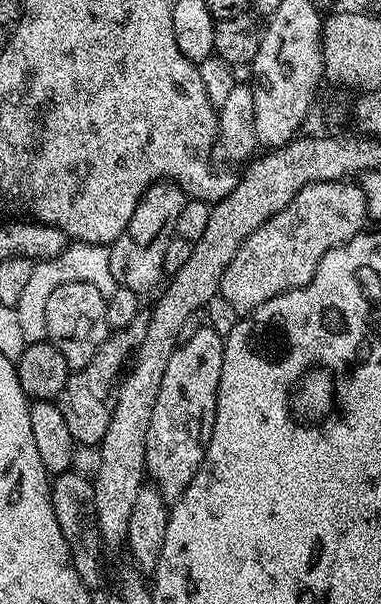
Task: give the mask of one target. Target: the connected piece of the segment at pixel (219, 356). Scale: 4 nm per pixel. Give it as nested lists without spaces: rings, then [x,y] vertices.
[[[209,327],[191,333],[177,345],[174,355],[170,355],[146,439],[147,476],[169,503],[175,503],[186,487],[190,487],[190,479],[194,479],[206,455],[214,431],[218,383],[222,379],[224,337]]]

